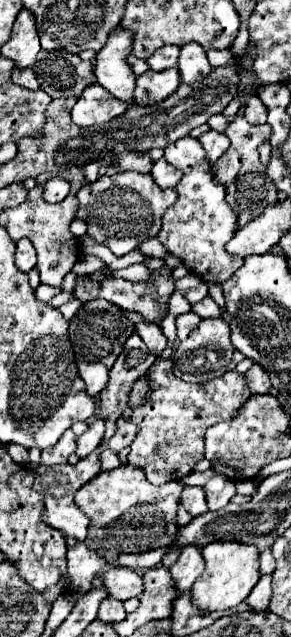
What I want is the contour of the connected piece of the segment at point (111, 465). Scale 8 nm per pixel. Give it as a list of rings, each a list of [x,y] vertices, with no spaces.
[[[106,445],[102,447],[102,469],[116,469],[120,467],[120,459],[118,459],[118,453],[114,453],[112,449],[108,449]]]

